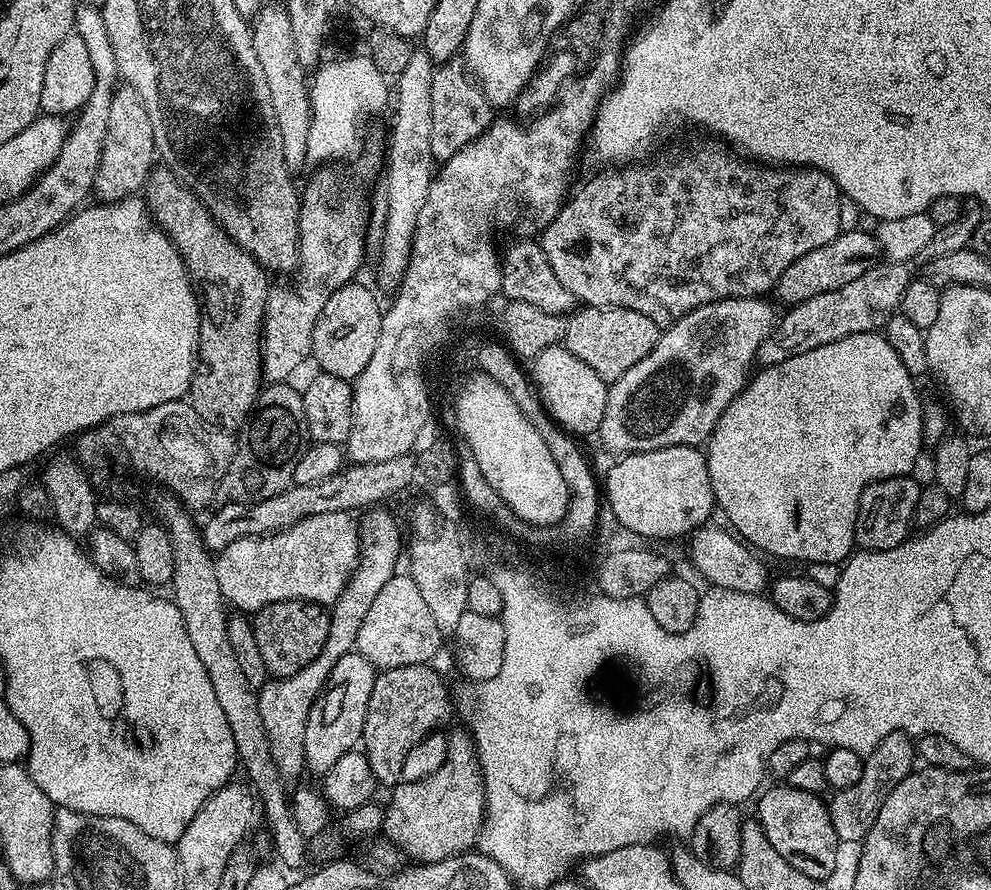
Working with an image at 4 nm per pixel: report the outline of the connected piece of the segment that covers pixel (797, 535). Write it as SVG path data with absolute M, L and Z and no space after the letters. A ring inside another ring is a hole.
M879 331L850 334L805 352L794 352L776 365L761 367L744 385L734 402L730 402L706 444L710 476L736 476L736 516L752 516L752 537L747 543L753 549L761 553L769 552L780 560L805 560L808 564L839 565L853 555L856 544L856 515L862 490L875 480L909 475L920 456L924 421L916 384L917 381L908 373L906 366L902 366L902 358L894 354L894 346L890 346L890 342Z

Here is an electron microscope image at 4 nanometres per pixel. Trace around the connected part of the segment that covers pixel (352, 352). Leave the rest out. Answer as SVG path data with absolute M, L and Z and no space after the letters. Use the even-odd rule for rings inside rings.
M359 282L346 284L332 292L312 331L311 359L320 363L319 371L325 376L355 381L362 370L366 370L370 358L374 358L374 348L380 338L381 315L381 305L376 305L375 298Z

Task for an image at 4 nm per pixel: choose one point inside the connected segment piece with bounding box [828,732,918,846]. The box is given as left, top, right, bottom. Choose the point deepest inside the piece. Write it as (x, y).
(853, 811)

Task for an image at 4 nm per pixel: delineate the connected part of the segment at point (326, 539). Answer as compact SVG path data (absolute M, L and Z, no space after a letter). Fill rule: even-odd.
M347 512L314 514L278 532L230 542L214 560L220 593L244 614L255 614L283 600L335 604L360 563L360 529L352 518Z

